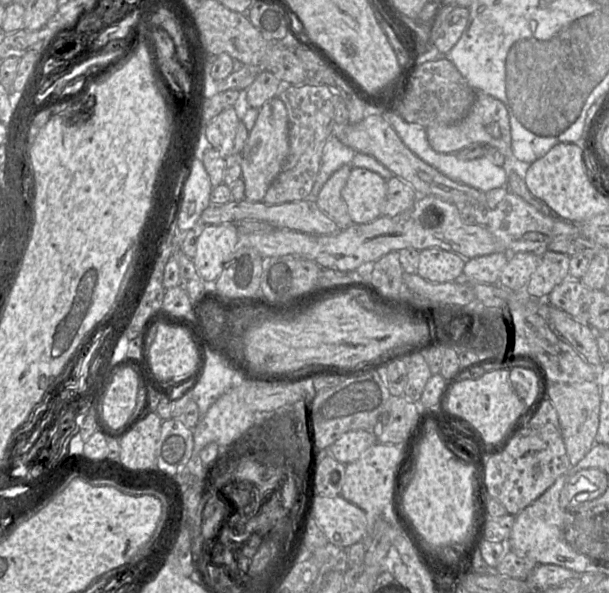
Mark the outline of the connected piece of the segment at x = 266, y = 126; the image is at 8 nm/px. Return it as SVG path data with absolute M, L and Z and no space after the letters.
M274 97L263 104L242 151L242 179L245 183L245 199L262 202L271 183L283 168L289 153L289 119L285 104Z

